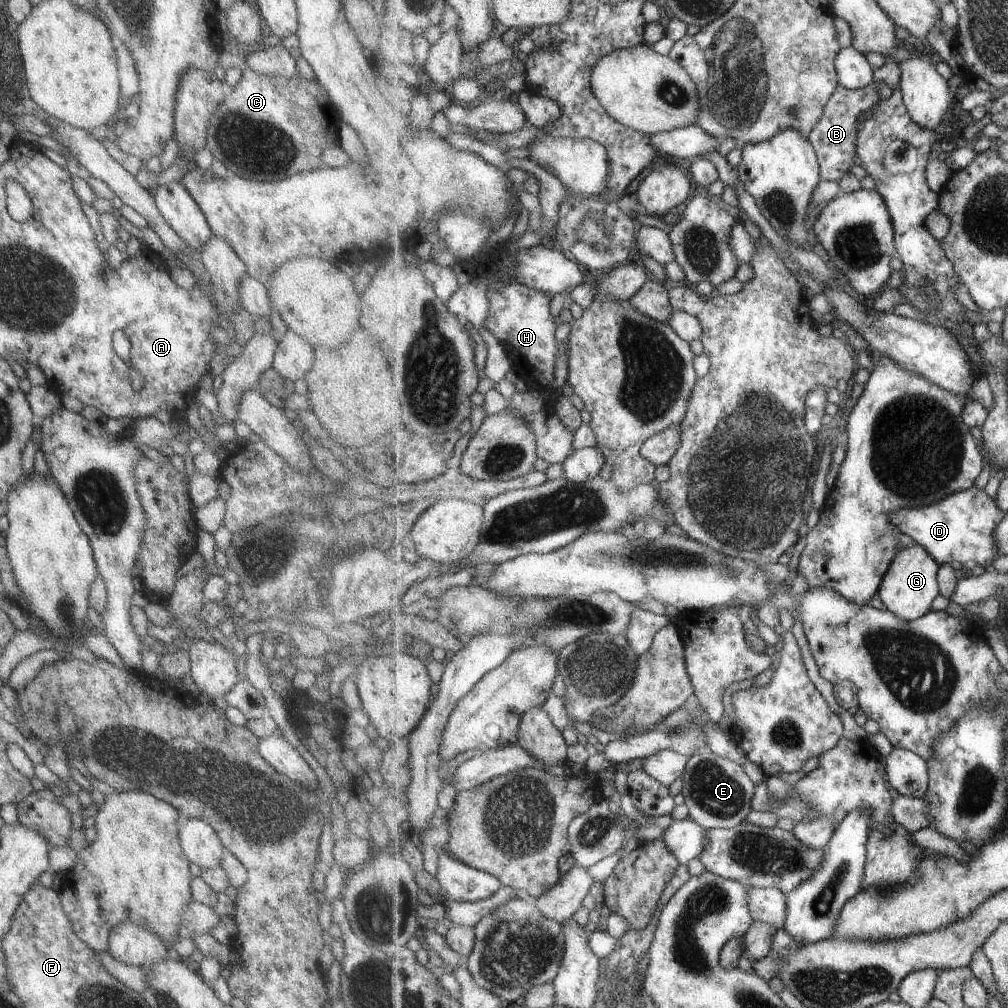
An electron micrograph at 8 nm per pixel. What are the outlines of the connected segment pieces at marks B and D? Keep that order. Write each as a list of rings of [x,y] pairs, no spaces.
[[[873,81],[869,86],[860,89],[848,89],[839,84],[829,99],[821,120],[817,122],[815,128],[812,128],[808,136],[820,159],[822,180],[839,183],[847,172],[851,172],[853,166],[860,164],[860,154],[857,152],[859,119],[882,100],[879,96],[881,82]]]
[[[973,486],[956,492],[942,501],[928,507],[905,509],[892,517],[903,533],[909,535],[919,545],[923,545],[941,565],[951,563],[964,569],[982,566],[985,570],[992,567],[993,560],[1000,556],[996,541],[996,529],[1007,513],[997,504],[996,499],[987,496],[983,489]]]

